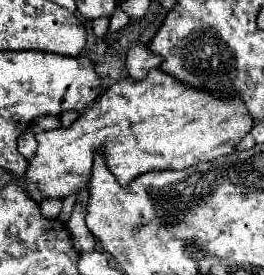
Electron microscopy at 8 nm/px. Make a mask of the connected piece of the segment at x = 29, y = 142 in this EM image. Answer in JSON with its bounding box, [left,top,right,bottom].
[17,130,37,158]

